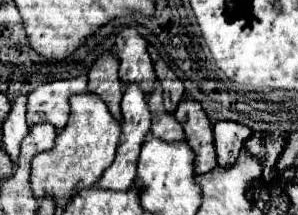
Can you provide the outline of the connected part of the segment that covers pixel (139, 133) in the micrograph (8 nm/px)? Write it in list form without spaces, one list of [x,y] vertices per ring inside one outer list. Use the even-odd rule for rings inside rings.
[[[127,84],[127,90],[123,92],[123,100],[121,100],[121,114],[123,114],[123,128],[121,128],[121,142],[117,146],[115,162],[103,172],[101,180],[97,182],[99,188],[107,188],[107,190],[127,190],[133,186],[139,152],[151,128],[151,110],[147,106],[147,94],[139,90],[137,84]]]

